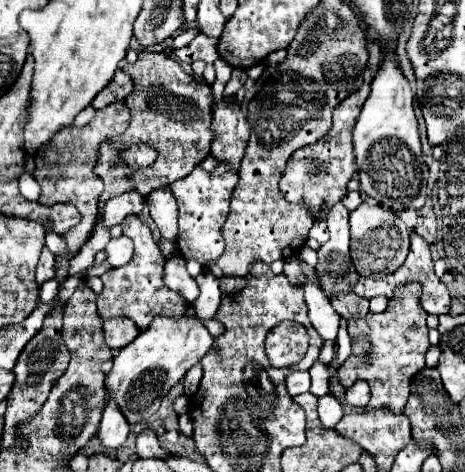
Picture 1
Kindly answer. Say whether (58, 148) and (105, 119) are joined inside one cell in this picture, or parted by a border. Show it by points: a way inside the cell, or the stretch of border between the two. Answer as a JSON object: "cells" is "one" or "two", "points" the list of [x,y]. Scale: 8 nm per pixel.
{"cells":"one","points":[[86,141]]}

